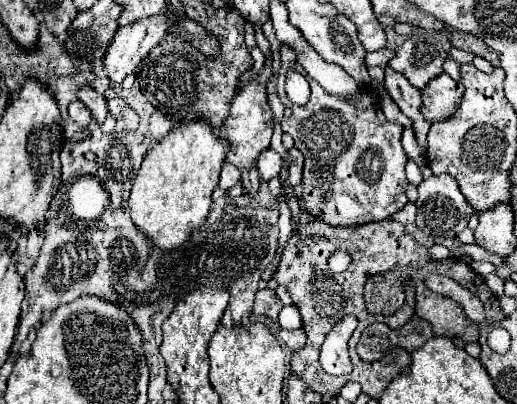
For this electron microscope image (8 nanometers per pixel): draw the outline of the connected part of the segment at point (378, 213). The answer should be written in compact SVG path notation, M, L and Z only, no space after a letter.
M288 46L280 48L280 76L278 76L278 96L286 108L292 110L292 118L282 120L282 130L294 138L294 146L304 154L304 174L300 184L300 206L310 214L312 220L322 220L328 226L362 226L370 222L380 222L390 218L394 212L404 208L408 202L404 188L408 184L404 166L408 162L406 152L402 148L402 126L392 124L384 118L380 108L378 94L372 94L368 88L364 90L364 98L360 102L344 102L344 98L332 98L332 94L324 94L316 82L310 82L312 96L308 104L292 104L286 96L286 72L296 70L304 72L304 68L296 62L296 52L288 50Z

